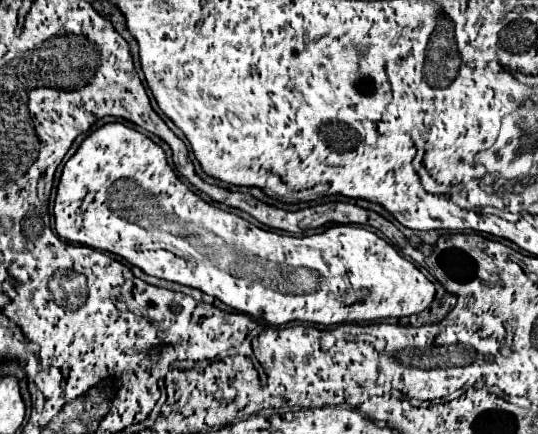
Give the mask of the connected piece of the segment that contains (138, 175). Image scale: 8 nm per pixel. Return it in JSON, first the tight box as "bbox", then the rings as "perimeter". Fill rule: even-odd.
{"bbox":[55,126,435,326],"perimeter":[[[101,126],[87,136],[79,150],[67,160],[57,196],[55,230],[61,238],[117,254],[149,276],[197,288],[221,300],[225,306],[261,318],[271,326],[295,320],[335,326],[343,322],[411,316],[425,310],[435,298],[435,286],[419,272],[419,268],[405,260],[389,242],[363,226],[331,226],[325,232],[311,236],[287,236],[263,230],[205,202],[179,180],[175,170],[167,164],[161,146],[129,126]],[[87,192],[105,196],[107,210],[97,216],[87,216],[87,226],[79,226],[79,234],[69,234],[77,224],[77,214],[81,212]]]}

